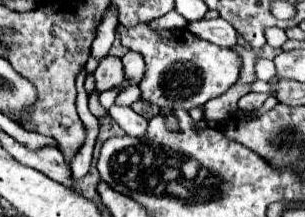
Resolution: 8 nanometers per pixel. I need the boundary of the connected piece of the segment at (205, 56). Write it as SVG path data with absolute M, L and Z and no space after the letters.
M144 23L132 29L124 29L118 25L122 45L132 51L142 53L146 63L146 75L142 83L138 83L142 91L142 101L154 103L158 107L170 109L194 109L204 105L208 99L214 99L226 93L236 81L240 73L240 57L232 49L214 47L210 41L202 41L192 35L188 29L172 29L152 33Z

